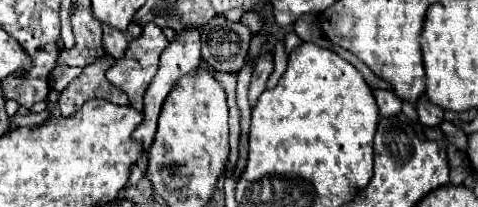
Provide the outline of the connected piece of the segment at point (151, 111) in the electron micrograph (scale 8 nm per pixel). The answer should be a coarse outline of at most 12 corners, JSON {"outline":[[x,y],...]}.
{"outline":[[179,32],[145,94],[133,138],[149,148],[165,98],[201,62],[199,32]]}

